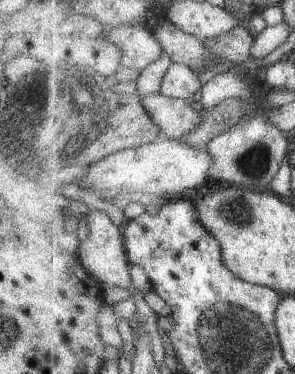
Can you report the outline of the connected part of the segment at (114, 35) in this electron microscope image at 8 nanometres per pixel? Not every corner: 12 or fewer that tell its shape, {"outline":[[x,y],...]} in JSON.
{"outline":[[143,24],[105,28],[120,66],[144,71],[165,52]]}

